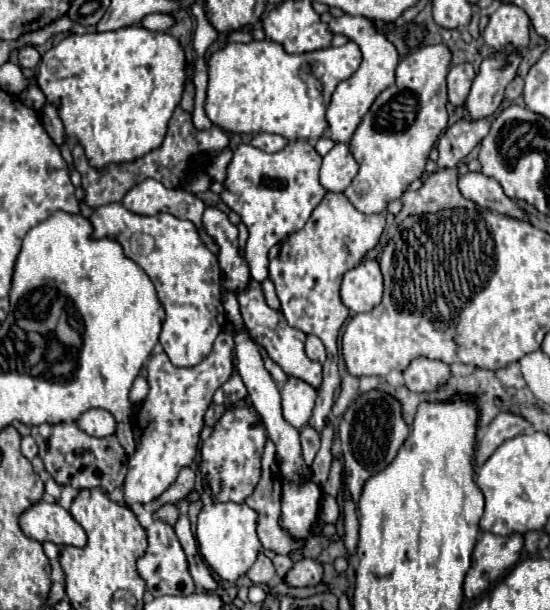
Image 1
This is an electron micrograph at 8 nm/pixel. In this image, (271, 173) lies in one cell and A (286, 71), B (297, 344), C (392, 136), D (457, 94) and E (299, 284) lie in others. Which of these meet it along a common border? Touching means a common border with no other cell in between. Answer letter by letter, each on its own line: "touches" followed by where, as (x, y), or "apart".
A: touches (302, 138)
B: touches (255, 279)
C: apart
D: apart
E: touches (309, 216)

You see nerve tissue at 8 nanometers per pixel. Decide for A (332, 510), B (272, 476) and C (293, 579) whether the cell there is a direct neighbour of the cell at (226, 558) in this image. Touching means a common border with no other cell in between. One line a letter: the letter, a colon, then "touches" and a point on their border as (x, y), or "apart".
A: apart
B: touches (255, 523)
C: apart

